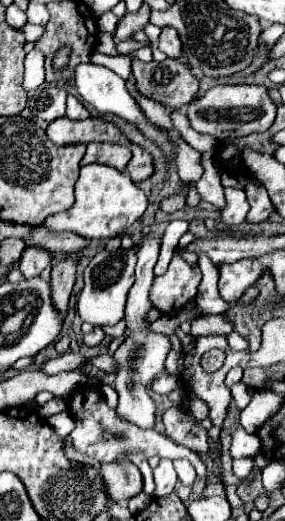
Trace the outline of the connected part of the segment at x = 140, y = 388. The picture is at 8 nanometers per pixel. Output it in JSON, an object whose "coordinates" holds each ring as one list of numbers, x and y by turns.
{"coordinates":[[147,238,139,248,137,248,137,266,135,266,135,284,129,290,127,298,127,308,125,308,125,322,127,330,133,334,119,346,119,350,113,354,117,362,117,380,115,380,115,390,119,394,119,406,117,412,127,418,129,422,135,422,141,428,153,428,155,424,155,402,147,394,147,386,163,372,165,366,165,356,171,350,169,338,165,334,151,334,149,324,143,322,143,316,153,308,149,300,149,288,153,282,153,266,157,262,161,248,161,238]]}

